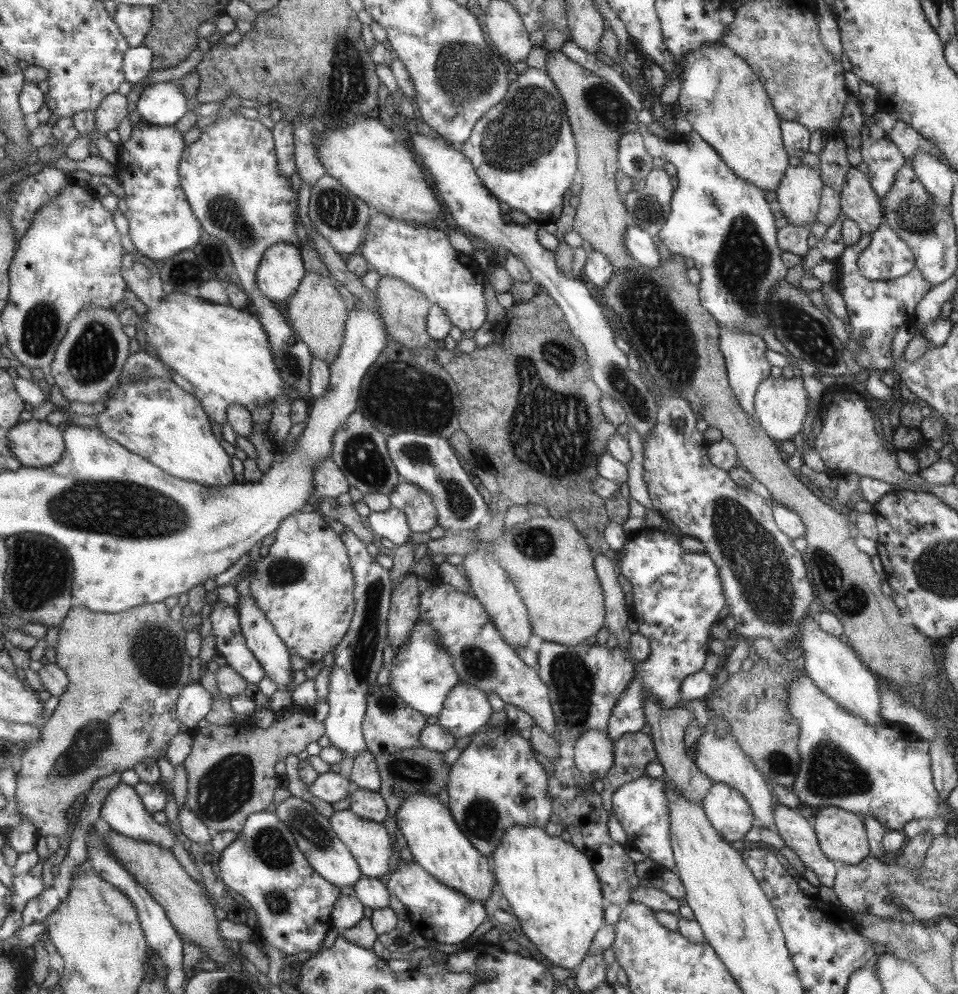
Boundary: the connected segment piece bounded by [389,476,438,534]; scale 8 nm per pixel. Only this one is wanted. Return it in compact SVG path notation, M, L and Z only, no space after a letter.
M400 476L400 484L389 494L391 506L398 508L408 520L411 532L426 532L438 525L438 510L434 506L434 500L428 492L424 492L420 486L410 484Z

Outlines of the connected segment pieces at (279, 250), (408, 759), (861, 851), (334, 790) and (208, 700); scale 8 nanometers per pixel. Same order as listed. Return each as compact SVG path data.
M280 242L267 249L256 274L256 285L272 302L290 298L308 273L300 248Z
M412 747L392 754L375 755L381 786L379 793L387 804L389 812L395 813L408 797L416 793L439 796L442 789L448 788L448 775L452 765L444 762L444 753L428 748Z
M836 806L819 808L815 814L815 833L820 850L837 865L858 865L870 856L870 842L868 842L867 826L863 819L853 812L848 812Z
M328 771L318 775L314 783L308 785L312 796L318 800L334 804L334 802L346 799L355 791L356 785L352 780L347 780L340 773Z
M190 682L184 686L180 693L180 700L175 708L178 712L178 718L180 723L184 723L189 730L198 727L198 723L201 720L206 719L207 714L211 711L213 698L200 682Z

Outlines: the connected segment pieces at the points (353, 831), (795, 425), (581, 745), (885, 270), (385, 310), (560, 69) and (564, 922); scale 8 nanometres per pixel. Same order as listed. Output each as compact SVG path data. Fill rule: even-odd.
M350 809L334 811L331 827L359 862L363 876L379 878L388 874L392 841L382 823L360 818Z
M770 376L760 384L755 396L755 412L760 426L770 438L777 441L793 440L794 436L802 430L806 408L808 408L808 393L804 390L802 377L786 379L783 376L780 378Z
M588 730L574 742L574 762L586 781L602 780L614 764L614 744L607 731Z
M884 220L870 237L872 242L858 256L858 268L864 278L894 280L914 269L915 258L911 249Z
M392 276L380 278L379 286L376 286L376 294L378 294L379 312L385 322L387 334L408 350L428 347L430 336L426 332L426 316L431 312L430 300L404 280Z
M549 51L543 67L551 75L552 82L560 90L564 102L568 102L568 114L572 114L572 130L576 130L576 147L579 148L579 170L582 190L580 204L576 207L573 221L574 231L593 249L605 254L615 270L637 268L625 246L626 207L619 193L619 146L624 134L638 131L636 110L620 96L620 92L602 77L594 76L580 64L566 58L562 52Z
M520 824L512 826L504 834L500 845L490 857L490 860L494 860L495 882L508 899L524 934L535 944L534 947L554 965L566 970L576 969L588 955L592 940L605 921L604 896L592 862L572 843L560 840L560 836L548 836L540 826Z

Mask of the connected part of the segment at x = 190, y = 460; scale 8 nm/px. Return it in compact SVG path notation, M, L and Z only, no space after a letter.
M146 379L116 386L105 399L108 407L97 416L100 428L149 459L164 472L204 486L234 484L232 457L212 433L210 416L196 396L182 390L170 379Z

